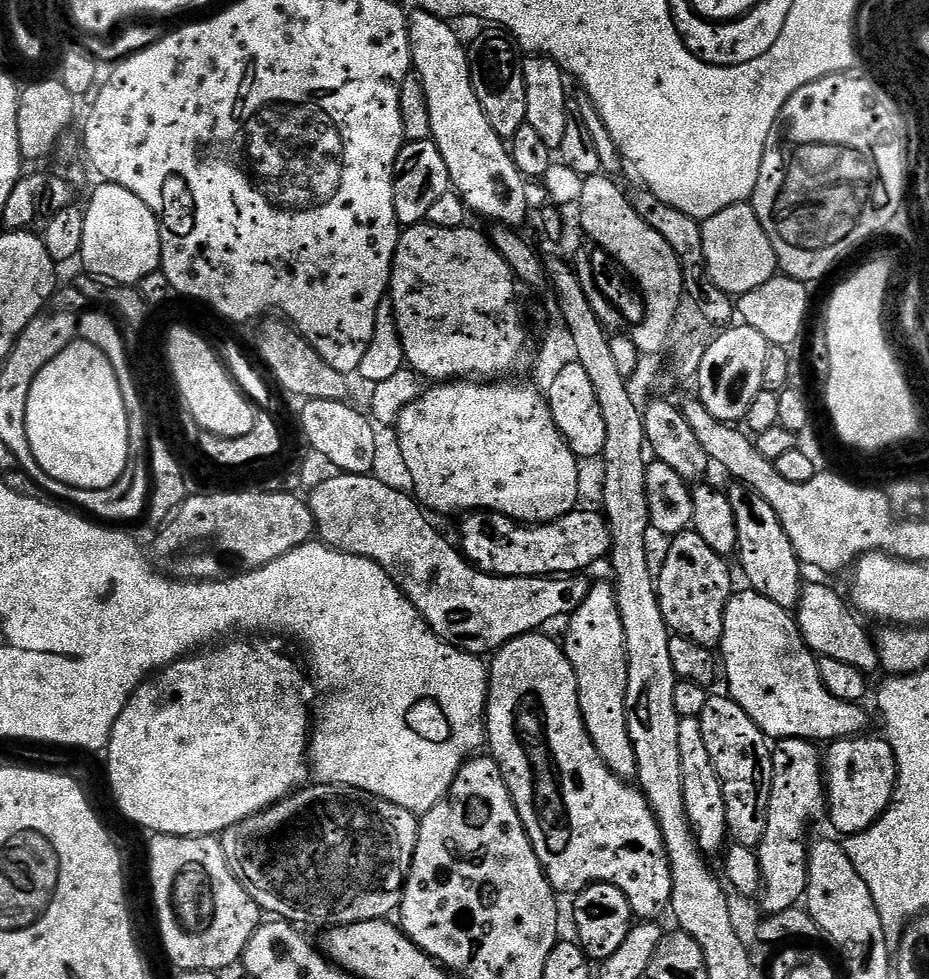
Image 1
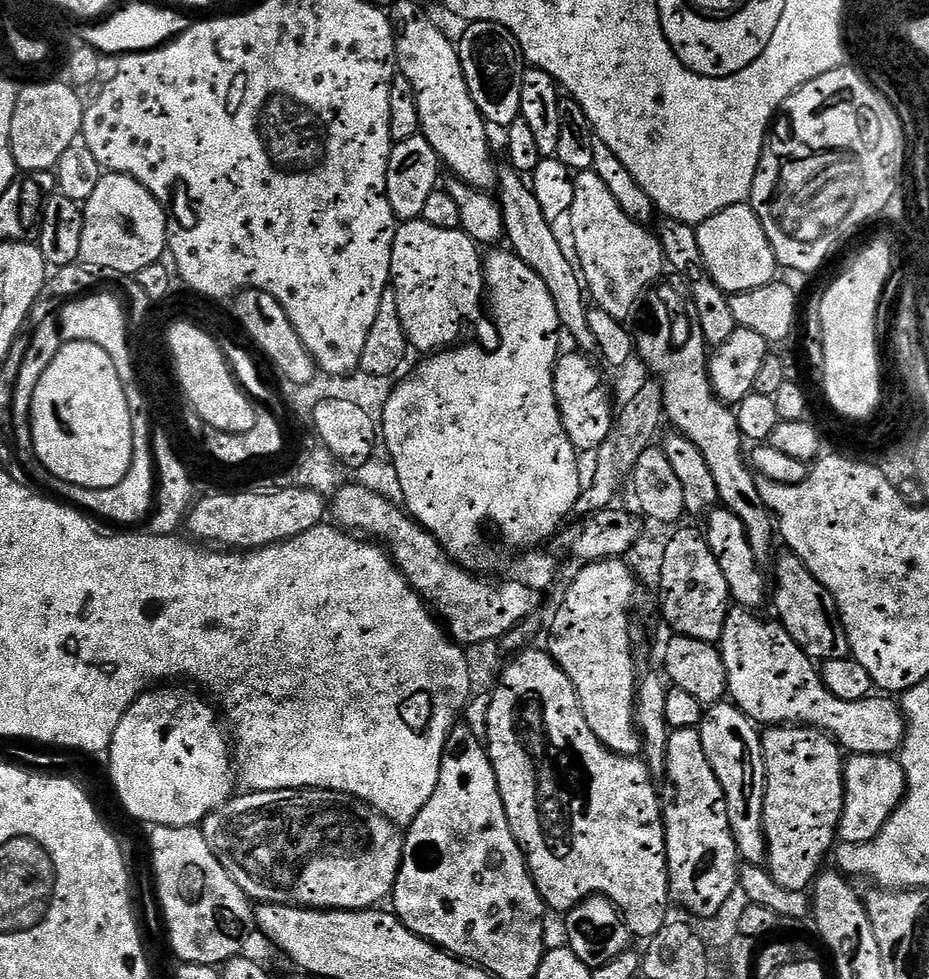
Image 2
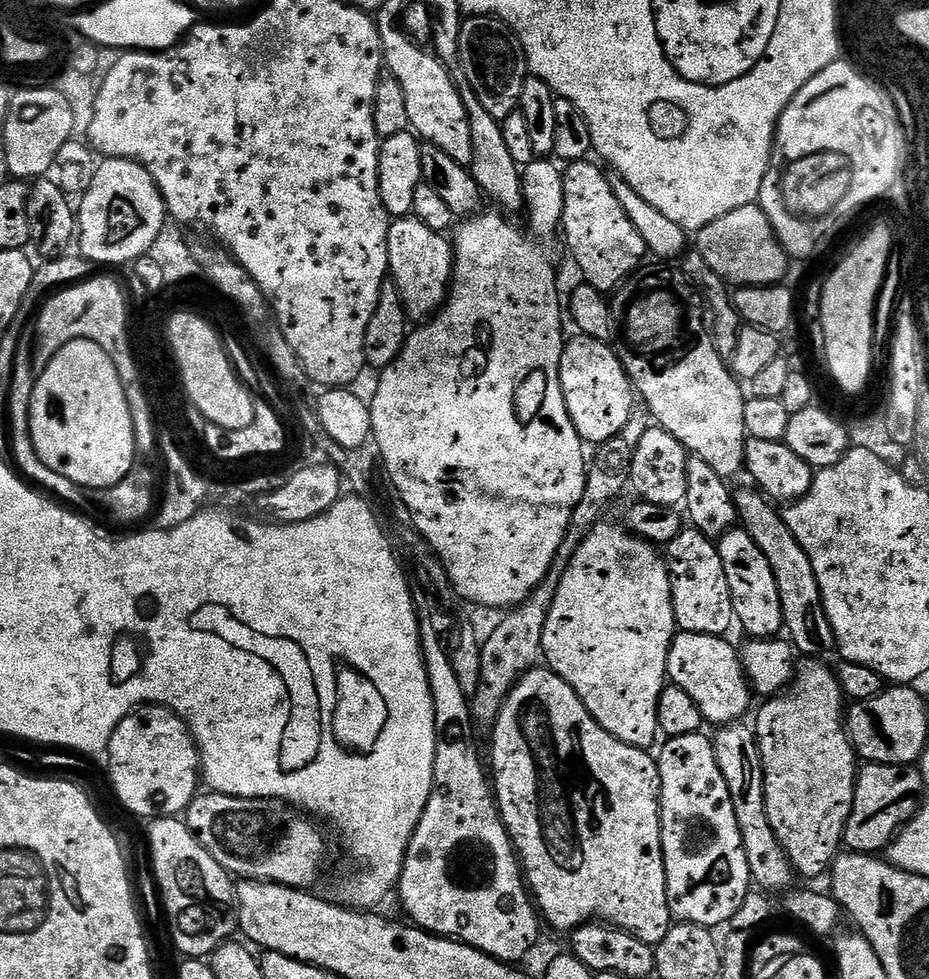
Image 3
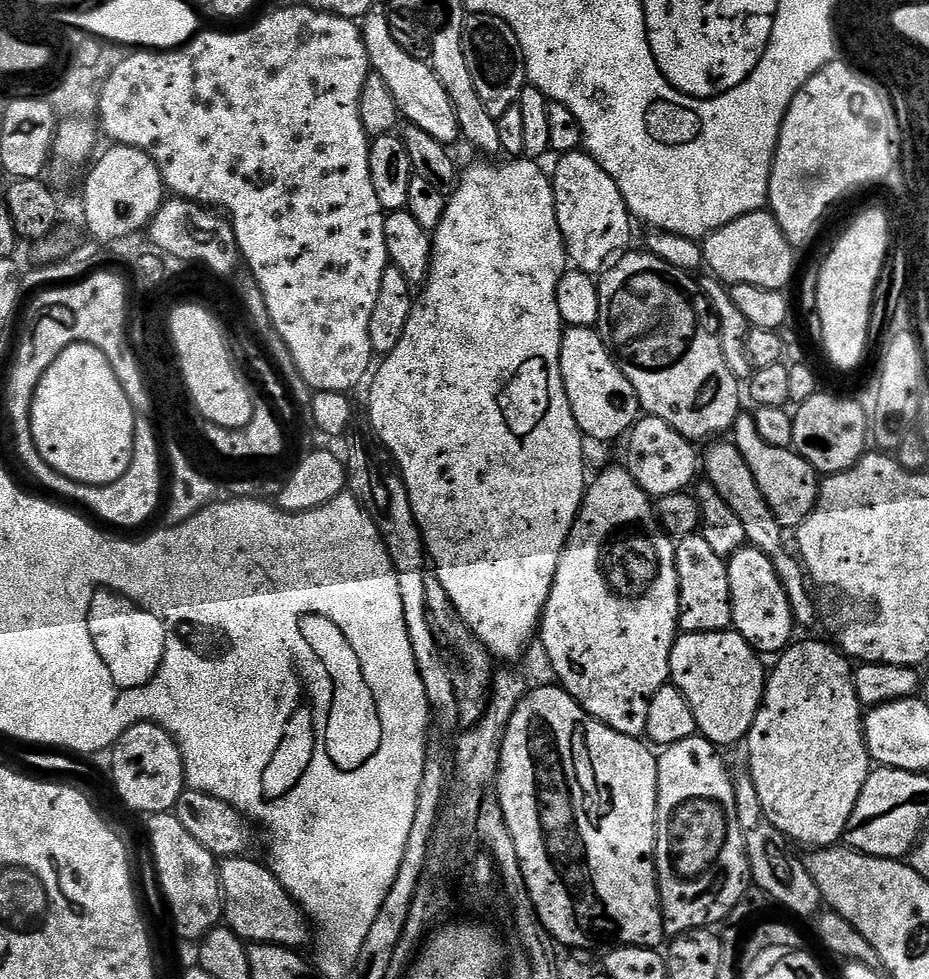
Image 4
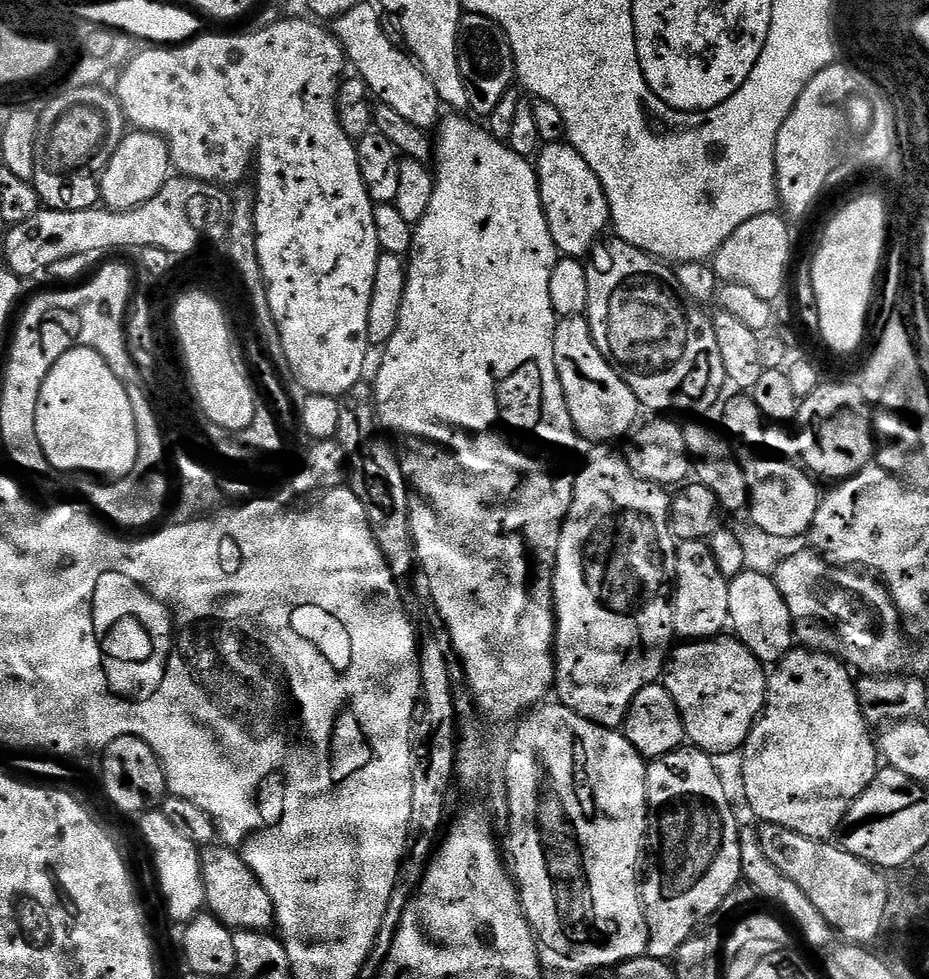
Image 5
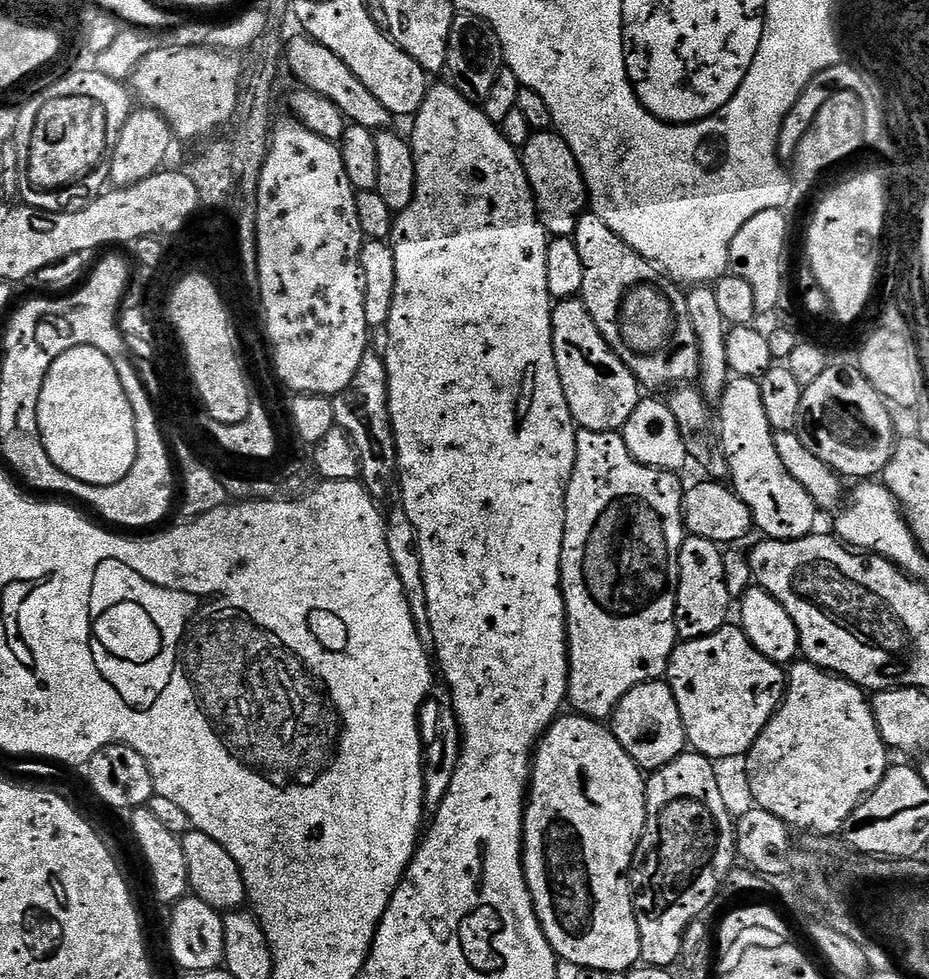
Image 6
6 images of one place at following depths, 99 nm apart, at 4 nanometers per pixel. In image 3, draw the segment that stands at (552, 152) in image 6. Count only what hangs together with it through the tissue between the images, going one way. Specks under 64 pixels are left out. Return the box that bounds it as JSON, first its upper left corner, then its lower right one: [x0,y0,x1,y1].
[562,159,649,294]

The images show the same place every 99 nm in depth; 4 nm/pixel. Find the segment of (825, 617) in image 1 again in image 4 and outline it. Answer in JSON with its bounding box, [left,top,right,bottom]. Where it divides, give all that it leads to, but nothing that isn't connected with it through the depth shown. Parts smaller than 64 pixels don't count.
[702,438,820,629]

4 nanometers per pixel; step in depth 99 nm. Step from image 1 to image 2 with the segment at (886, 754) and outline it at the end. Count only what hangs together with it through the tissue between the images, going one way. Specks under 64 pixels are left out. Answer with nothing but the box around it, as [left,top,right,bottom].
[840,755,908,844]

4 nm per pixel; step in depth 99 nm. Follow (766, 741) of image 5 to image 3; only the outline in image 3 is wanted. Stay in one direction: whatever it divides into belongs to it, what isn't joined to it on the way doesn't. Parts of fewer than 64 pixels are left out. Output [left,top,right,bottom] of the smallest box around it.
[754,658,858,880]

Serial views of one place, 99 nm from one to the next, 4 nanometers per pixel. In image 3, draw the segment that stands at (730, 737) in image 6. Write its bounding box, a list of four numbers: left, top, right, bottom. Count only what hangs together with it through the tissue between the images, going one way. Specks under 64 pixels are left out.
[668,631,754,726]

